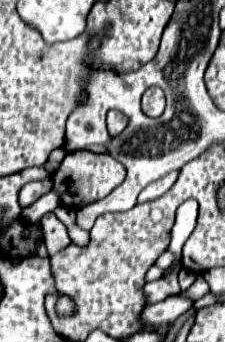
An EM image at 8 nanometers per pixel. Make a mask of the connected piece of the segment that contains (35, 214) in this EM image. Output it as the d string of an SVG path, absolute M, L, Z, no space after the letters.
M48 192L48 194L44 194L42 198L38 198L32 206L28 206L28 208L22 208L22 217L28 222L35 223L41 219L46 212L50 212L50 210L54 210L54 208L58 208L58 204L60 204L60 200L58 200L58 194L54 194L54 192Z

